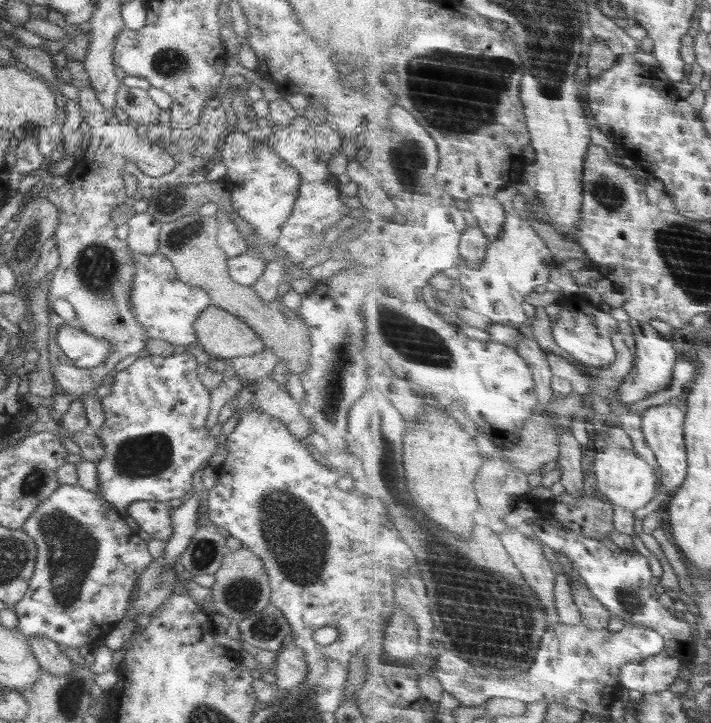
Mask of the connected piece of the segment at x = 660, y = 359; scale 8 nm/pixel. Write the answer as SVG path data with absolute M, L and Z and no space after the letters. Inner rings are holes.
M632 319L631 325L637 341L635 355L635 368L632 374L617 388L617 398L626 403L646 400L651 392L666 390L674 378L676 364L678 364L678 352L671 340L667 340L652 324Z

